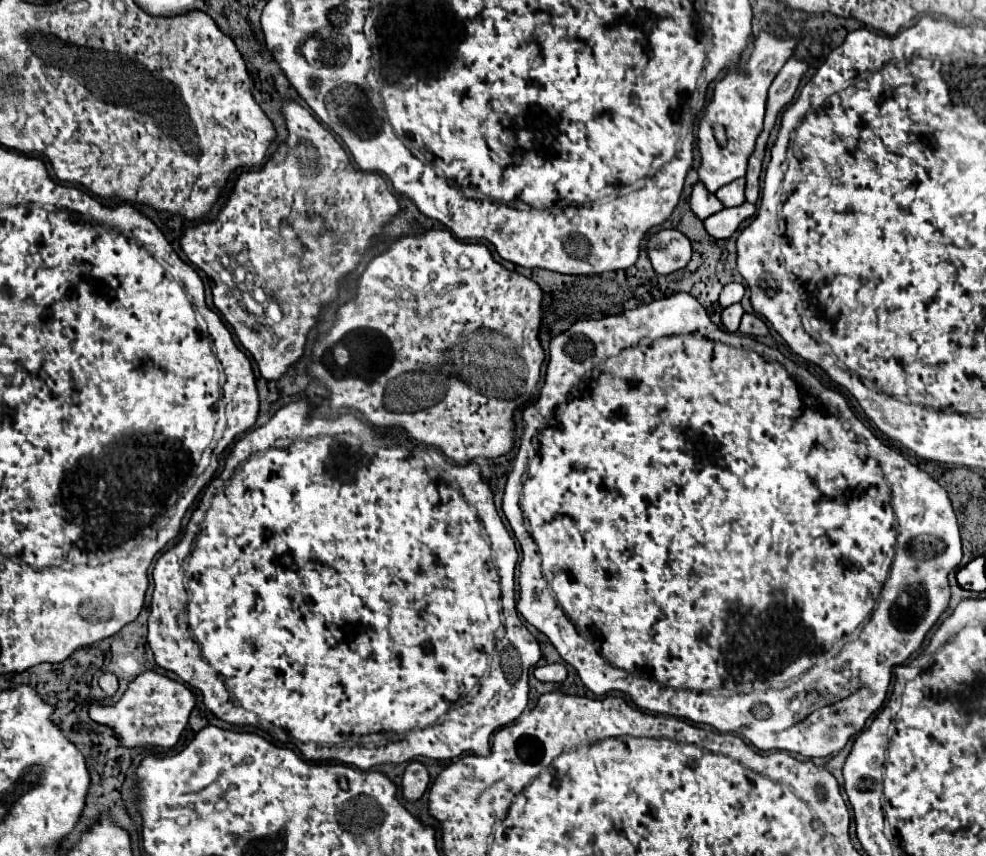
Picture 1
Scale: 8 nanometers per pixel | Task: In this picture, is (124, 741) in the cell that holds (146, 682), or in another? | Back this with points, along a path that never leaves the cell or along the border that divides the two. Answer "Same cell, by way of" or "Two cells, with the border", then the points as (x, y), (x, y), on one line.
Same cell, by way of (130, 701), (121, 707)

